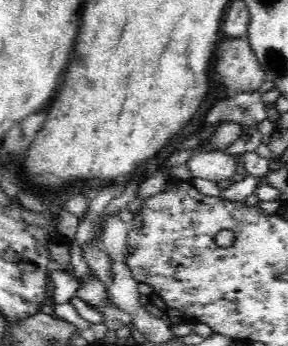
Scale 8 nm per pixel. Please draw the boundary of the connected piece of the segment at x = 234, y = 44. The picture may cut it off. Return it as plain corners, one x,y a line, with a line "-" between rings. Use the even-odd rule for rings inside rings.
246,37
227,39
218,44
215,61
215,81
224,85
228,93
254,92
265,82
265,72

